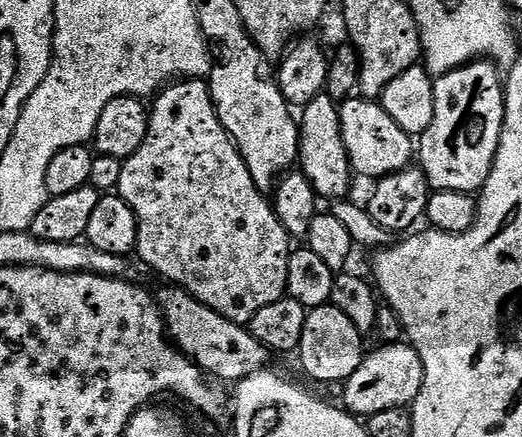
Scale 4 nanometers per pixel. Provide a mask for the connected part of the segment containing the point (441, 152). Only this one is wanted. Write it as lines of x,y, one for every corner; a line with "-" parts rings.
474,61
434,78
435,117
431,117
431,125
427,125
419,137
419,166
433,191
477,193
488,181
505,124
505,88
502,76
497,76
496,70
498,68
492,62

